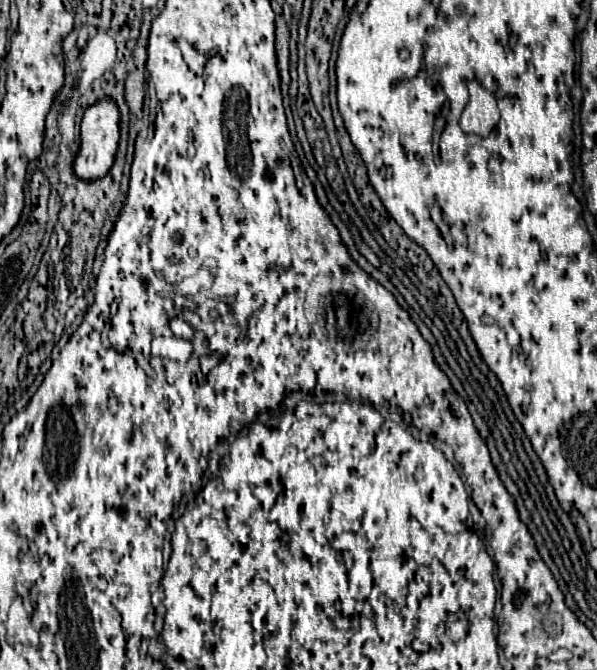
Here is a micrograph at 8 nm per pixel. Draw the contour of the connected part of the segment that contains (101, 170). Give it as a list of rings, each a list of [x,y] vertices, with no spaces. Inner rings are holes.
[[[104,99],[98,101],[96,105],[88,107],[84,111],[82,117],[82,125],[80,125],[80,149],[78,155],[74,159],[74,175],[82,181],[94,181],[98,177],[104,177],[110,171],[110,165],[114,163],[114,155],[116,155],[116,147],[118,147],[118,109],[114,105],[114,101]]]

